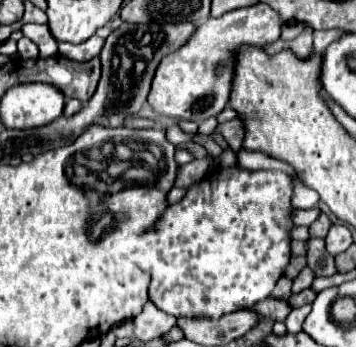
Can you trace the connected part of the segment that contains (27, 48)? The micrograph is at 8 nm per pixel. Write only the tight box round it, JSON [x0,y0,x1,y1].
[18,37,38,59]

